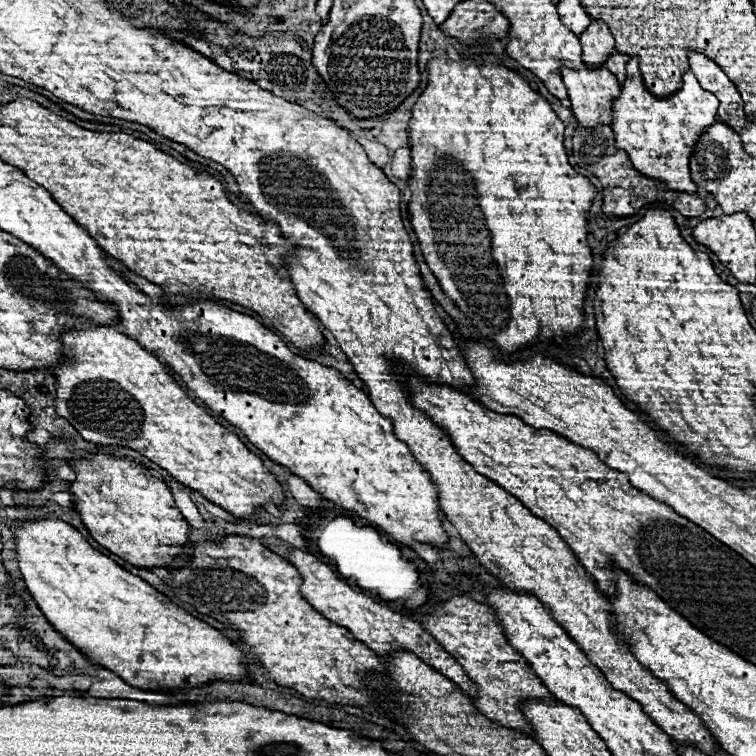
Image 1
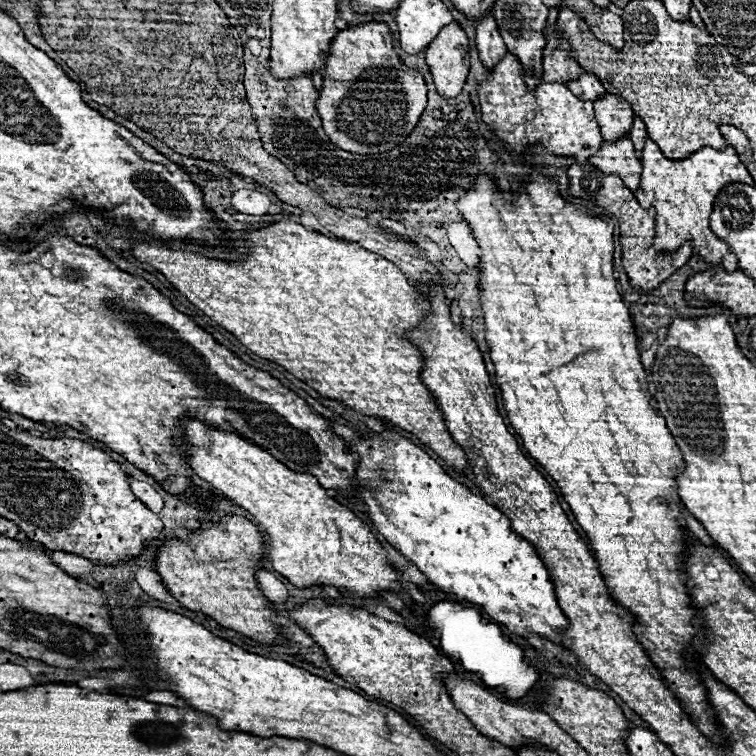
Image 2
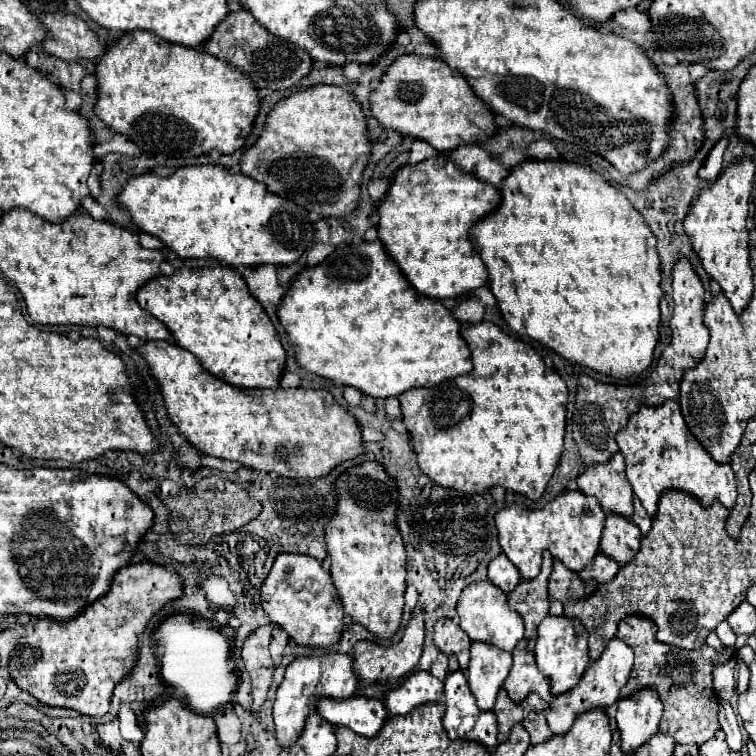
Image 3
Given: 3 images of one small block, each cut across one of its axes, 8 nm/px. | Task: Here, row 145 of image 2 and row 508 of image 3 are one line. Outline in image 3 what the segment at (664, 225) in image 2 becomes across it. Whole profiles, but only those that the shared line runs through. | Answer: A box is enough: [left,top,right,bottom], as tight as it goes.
[616,400,738,516]

